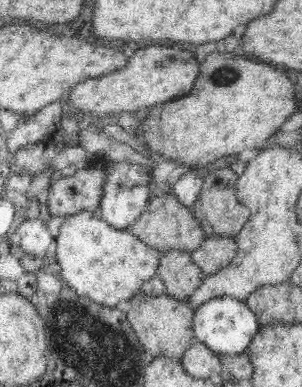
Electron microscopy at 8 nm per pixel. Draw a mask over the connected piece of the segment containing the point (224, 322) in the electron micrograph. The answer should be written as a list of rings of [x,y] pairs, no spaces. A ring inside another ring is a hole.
[[[218,295],[216,298],[210,298],[195,310],[193,317],[195,339],[218,354],[246,351],[246,346],[252,342],[252,338],[261,326],[257,315],[250,309],[247,302],[232,295]]]

